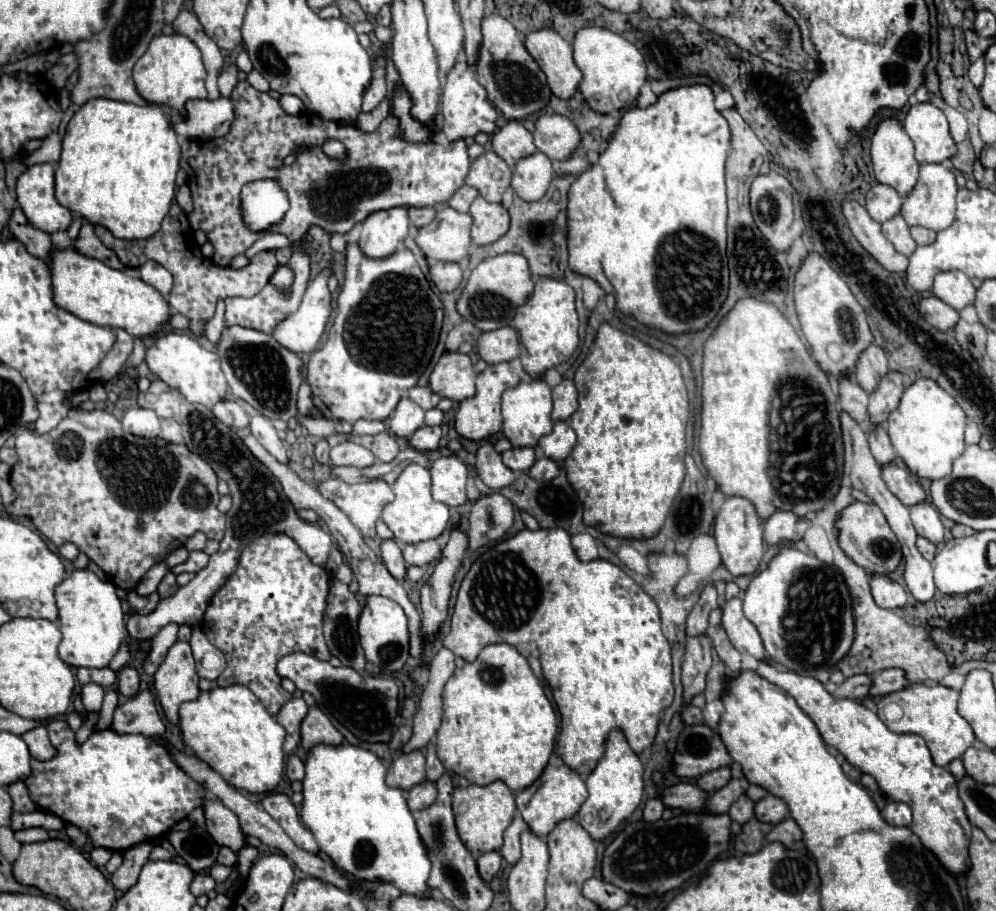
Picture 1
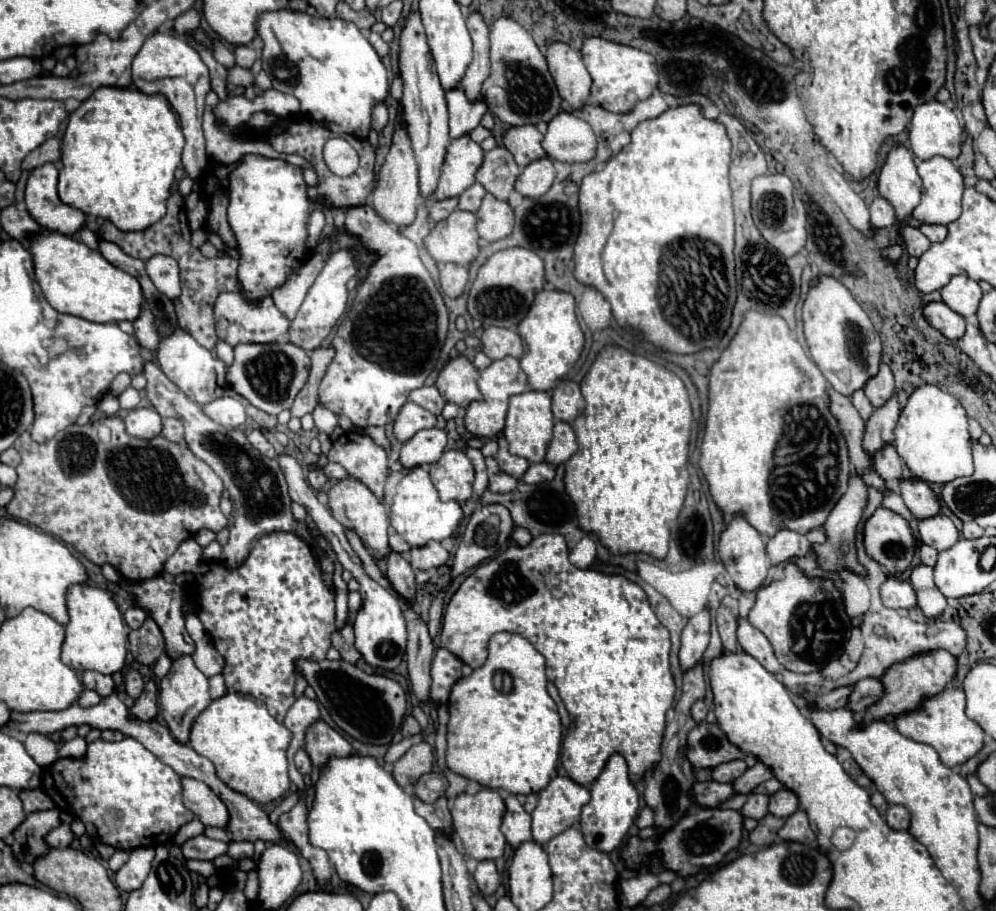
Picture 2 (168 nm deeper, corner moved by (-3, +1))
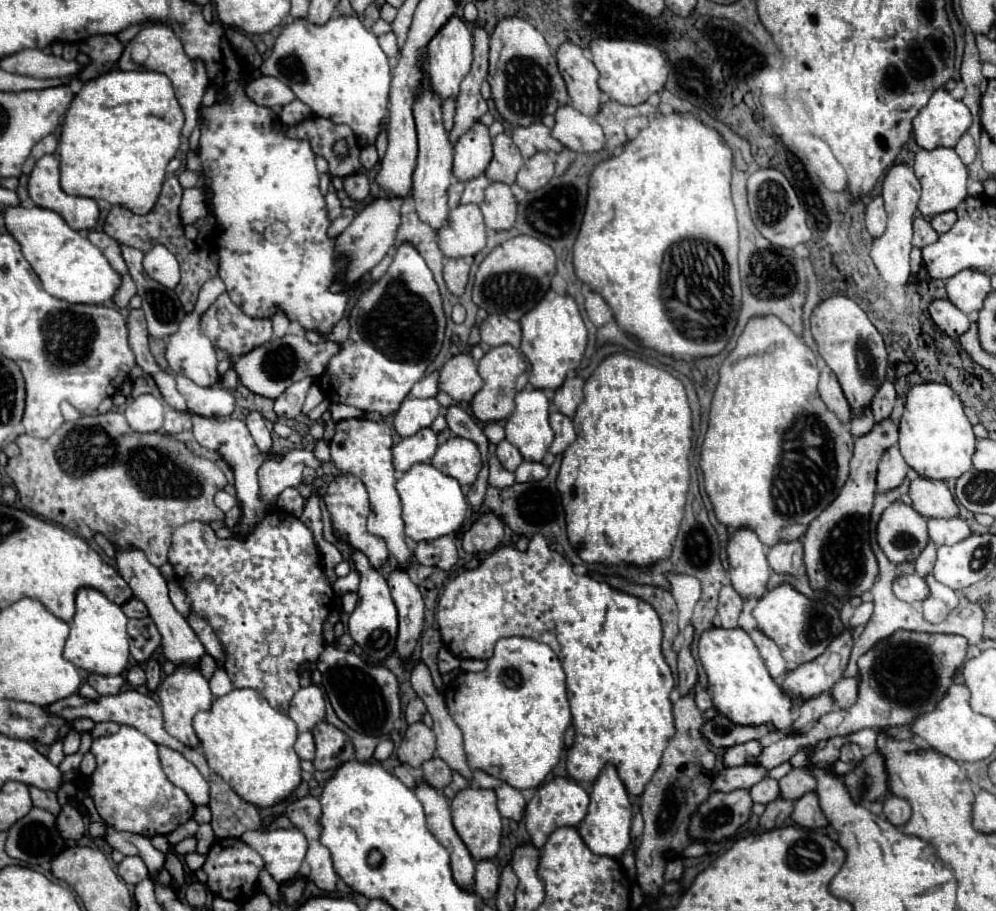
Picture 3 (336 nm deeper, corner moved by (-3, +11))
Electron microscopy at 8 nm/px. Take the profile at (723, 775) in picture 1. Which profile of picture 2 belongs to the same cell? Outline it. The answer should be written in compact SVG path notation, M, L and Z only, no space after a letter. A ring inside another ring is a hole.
M744 759L728 761L728 763L722 763L720 767L712 769L712 779L718 781L718 783L732 783L732 781L738 779L744 771L746 771L746 763L744 763Z

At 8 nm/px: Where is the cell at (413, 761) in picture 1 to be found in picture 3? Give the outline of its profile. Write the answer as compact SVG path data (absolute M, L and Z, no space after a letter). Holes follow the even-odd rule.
M422 721L408 727L404 741L398 747L398 757L402 763L420 767L424 761L432 759L436 751L436 737Z

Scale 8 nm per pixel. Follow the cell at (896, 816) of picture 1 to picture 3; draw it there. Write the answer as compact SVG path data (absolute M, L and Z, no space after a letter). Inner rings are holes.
M896 795L886 797L886 801L884 801L884 817L892 825L902 827L910 819L910 813L912 813L912 809L910 809L910 805L908 805L906 799L900 799Z

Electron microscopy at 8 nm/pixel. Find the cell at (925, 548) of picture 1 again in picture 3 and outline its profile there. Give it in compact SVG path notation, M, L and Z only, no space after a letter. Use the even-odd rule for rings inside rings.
M930 541L926 545L926 549L916 557L914 565L916 565L916 575L920 577L928 577L932 573L932 567L934 567L934 559L936 559L936 545Z

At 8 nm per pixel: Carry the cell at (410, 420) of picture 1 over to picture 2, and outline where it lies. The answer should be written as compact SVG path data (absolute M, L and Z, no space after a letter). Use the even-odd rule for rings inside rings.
M408 401L400 409L400 413L394 421L394 435L400 441L408 441L414 433L418 433L422 429L430 429L434 425L436 425L436 415L434 413L430 413L430 411L422 409L420 405Z

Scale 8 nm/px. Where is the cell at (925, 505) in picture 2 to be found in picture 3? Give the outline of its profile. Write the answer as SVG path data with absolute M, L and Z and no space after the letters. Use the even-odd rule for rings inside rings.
M918 477L910 483L908 491L912 507L928 519L952 519L958 517L958 505L944 481L932 481Z

